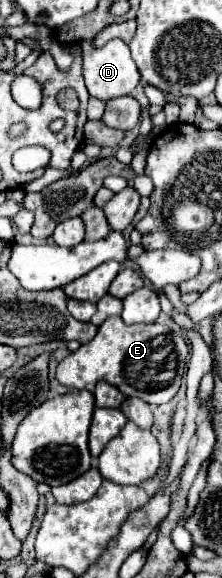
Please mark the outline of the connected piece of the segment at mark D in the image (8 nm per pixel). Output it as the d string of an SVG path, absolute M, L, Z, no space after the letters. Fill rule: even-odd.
M114 39L108 41L104 47L96 49L90 47L90 43L82 43L82 51L84 51L84 81L88 87L88 93L92 97L98 97L102 101L114 99L114 97L122 97L122 95L130 95L132 89L138 85L140 81L140 73L130 57L130 49L124 41Z

